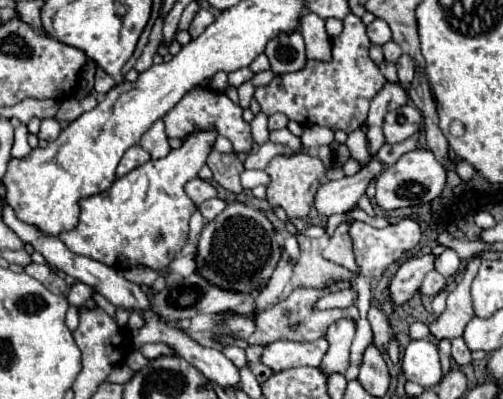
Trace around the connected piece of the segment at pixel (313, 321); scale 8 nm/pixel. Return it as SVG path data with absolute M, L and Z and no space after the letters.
M339 282L339 284L333 284L333 286L327 286L325 290L315 290L315 288L297 288L295 292L291 292L283 302L259 312L255 316L255 332L249 336L249 344L269 344L269 342L275 342L275 340L297 340L297 342L309 342L309 340L317 340L325 334L325 330L329 328L329 324L333 324L337 318L341 316L347 316L347 318L353 318L357 320L359 312L357 308L353 306L353 310L325 310L325 312L319 312L319 310L313 310L313 302L317 298L321 298L321 294L327 294L327 292L333 292L333 290L341 290L349 284L345 282Z

